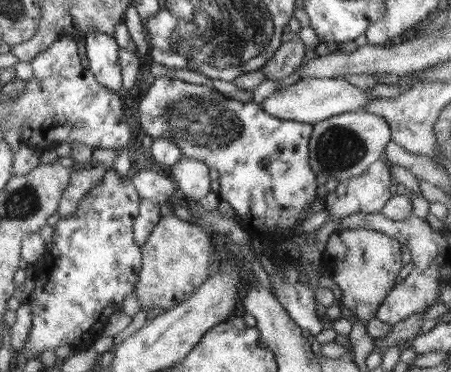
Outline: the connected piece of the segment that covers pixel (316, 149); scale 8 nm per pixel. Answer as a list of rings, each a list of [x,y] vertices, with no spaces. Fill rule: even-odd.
[[[365,110],[347,112],[319,120],[309,141],[309,164],[315,175],[335,178],[338,182],[364,173],[370,164],[384,158],[392,133],[385,118]]]

